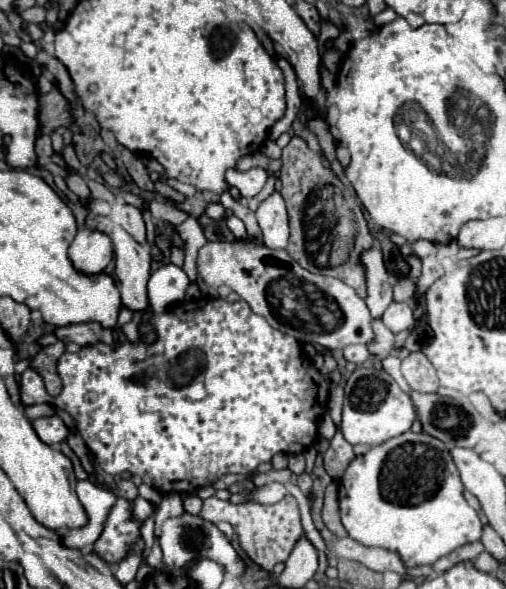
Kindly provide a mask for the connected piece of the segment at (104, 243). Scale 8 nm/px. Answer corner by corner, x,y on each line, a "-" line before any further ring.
89,227
81,229
69,247
69,259
79,271
87,275
101,273
109,265
111,255
113,255
111,237
103,231

